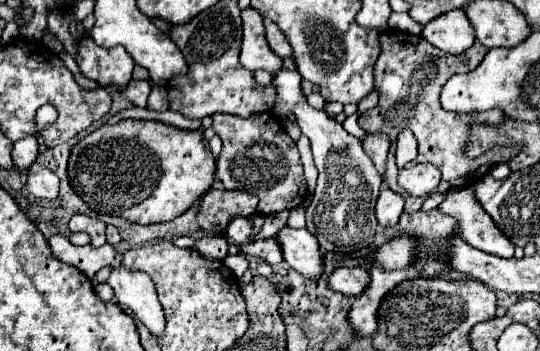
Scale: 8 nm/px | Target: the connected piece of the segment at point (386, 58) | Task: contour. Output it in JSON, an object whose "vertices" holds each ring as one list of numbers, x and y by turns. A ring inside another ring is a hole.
{"vertices":[[386,30,380,34,380,58,376,60,374,66,374,78,376,78,376,92,380,94,378,106,368,110,358,118,360,128,364,128,370,134,388,134,392,140,390,152,388,152,388,164,386,164,386,176,384,180,394,192,400,192,406,200,406,210,408,212,418,212,424,198,414,198,402,186,398,184,398,172,400,168,396,166,396,134,404,128,412,130,416,140,418,140,418,162,430,162,442,172,442,182,438,186,440,194,446,194,454,188,468,188,476,184,476,158,468,158,464,154,466,142,470,128,474,124,500,124,504,122,504,114,500,110,492,110,488,114,452,114,446,112,440,106,440,90,446,84,446,80,460,70,474,70,482,58,486,56,488,48,482,46,480,42,474,42,466,52,462,54,444,54,442,50,436,50,430,42,426,42,422,36,406,34,400,30],[418,78,434,78,428,80,424,86,418,90]]}

